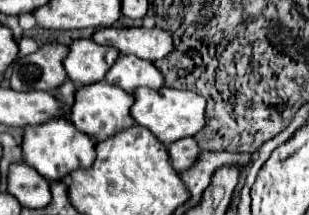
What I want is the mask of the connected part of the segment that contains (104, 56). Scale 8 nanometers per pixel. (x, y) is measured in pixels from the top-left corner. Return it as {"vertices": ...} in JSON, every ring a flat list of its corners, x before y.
{"vertices":[[74,40,68,46,68,56,64,58,64,68,68,78,76,86,92,84,104,78,110,64,118,58,118,50,112,46,100,46,94,40]]}

